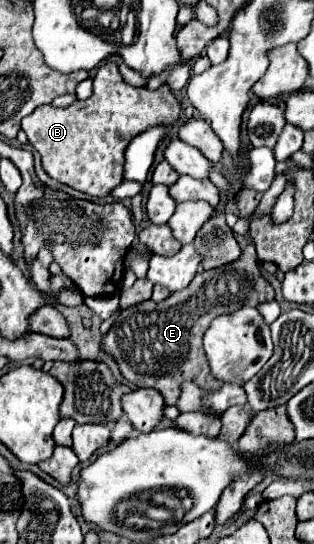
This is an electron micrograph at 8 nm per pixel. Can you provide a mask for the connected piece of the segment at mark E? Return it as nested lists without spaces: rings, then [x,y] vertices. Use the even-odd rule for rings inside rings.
[[[249,243],[237,263],[197,273],[183,291],[171,293],[165,301],[143,301],[139,305],[121,309],[111,329],[103,335],[101,351],[115,359],[121,375],[127,381],[137,387],[151,387],[163,395],[165,405],[175,405],[179,385],[185,379],[209,389],[223,385],[223,381],[211,375],[205,351],[201,347],[201,335],[205,333],[205,327],[209,327],[217,315],[235,311],[243,305],[257,307],[259,303],[271,301],[273,297],[275,291],[261,275],[255,247]]]

